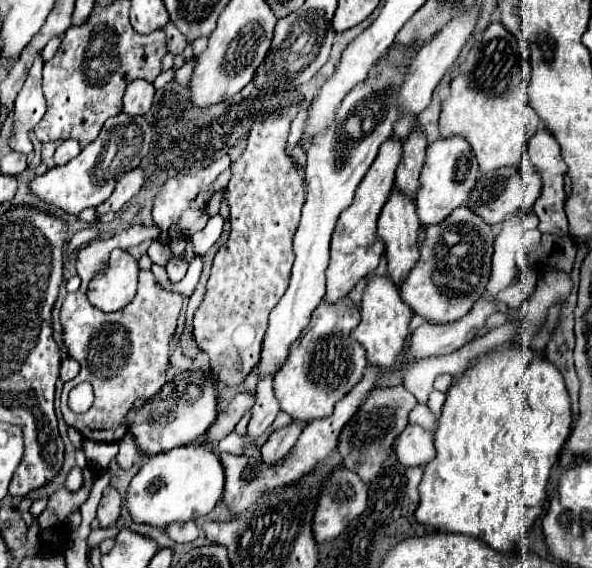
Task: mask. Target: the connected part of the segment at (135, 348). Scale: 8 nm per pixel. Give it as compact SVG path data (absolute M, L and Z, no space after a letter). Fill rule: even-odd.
M134 225L128 231L114 235L108 241L92 241L86 249L78 251L76 269L82 285L78 291L68 293L60 311L62 323L62 341L68 349L68 357L80 363L80 375L64 383L62 391L62 415L68 427L78 429L84 439L116 443L126 435L122 425L124 417L132 409L134 401L140 397L156 395L166 383L166 365L168 365L168 341L176 331L176 319L182 309L182 295L176 291L164 291L150 270L140 270L135 298L124 307L124 315L108 315L92 307L86 299L86 287L94 273L104 265L110 251L127 249L146 239L156 239L160 229L156 225ZM82 381L88 381L96 391L96 401L88 413L72 413L68 409L68 393Z

